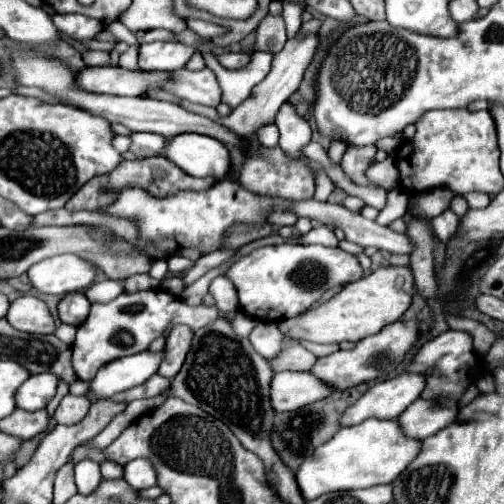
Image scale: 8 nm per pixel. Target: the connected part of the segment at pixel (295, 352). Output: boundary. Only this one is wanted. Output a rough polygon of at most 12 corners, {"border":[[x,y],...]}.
{"border":[[292,342],[268,360],[276,372],[310,370],[316,356]]}

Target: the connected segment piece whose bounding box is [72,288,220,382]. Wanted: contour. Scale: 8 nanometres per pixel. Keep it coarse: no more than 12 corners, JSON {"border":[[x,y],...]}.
{"border":[[168,290],[92,304],[72,344],[72,366],[90,382],[98,368],[184,324],[218,320]]}

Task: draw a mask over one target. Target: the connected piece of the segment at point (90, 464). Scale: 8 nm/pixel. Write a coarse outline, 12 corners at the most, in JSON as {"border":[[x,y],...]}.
{"border":[[82,460],[74,466],[78,494],[92,492],[102,480],[100,464]]}

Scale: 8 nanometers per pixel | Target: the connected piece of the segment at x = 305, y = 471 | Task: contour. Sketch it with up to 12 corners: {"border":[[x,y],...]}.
{"border":[[394,420],[340,428],[294,476],[306,502],[390,484],[420,442]]}

